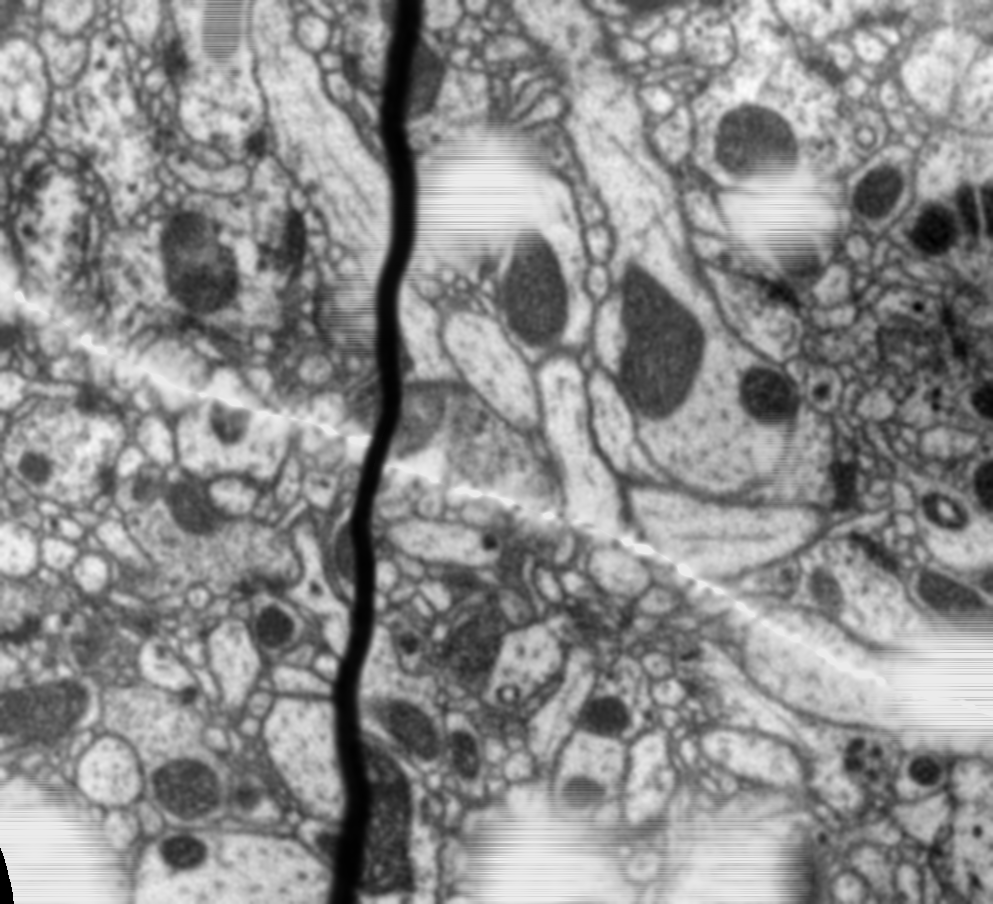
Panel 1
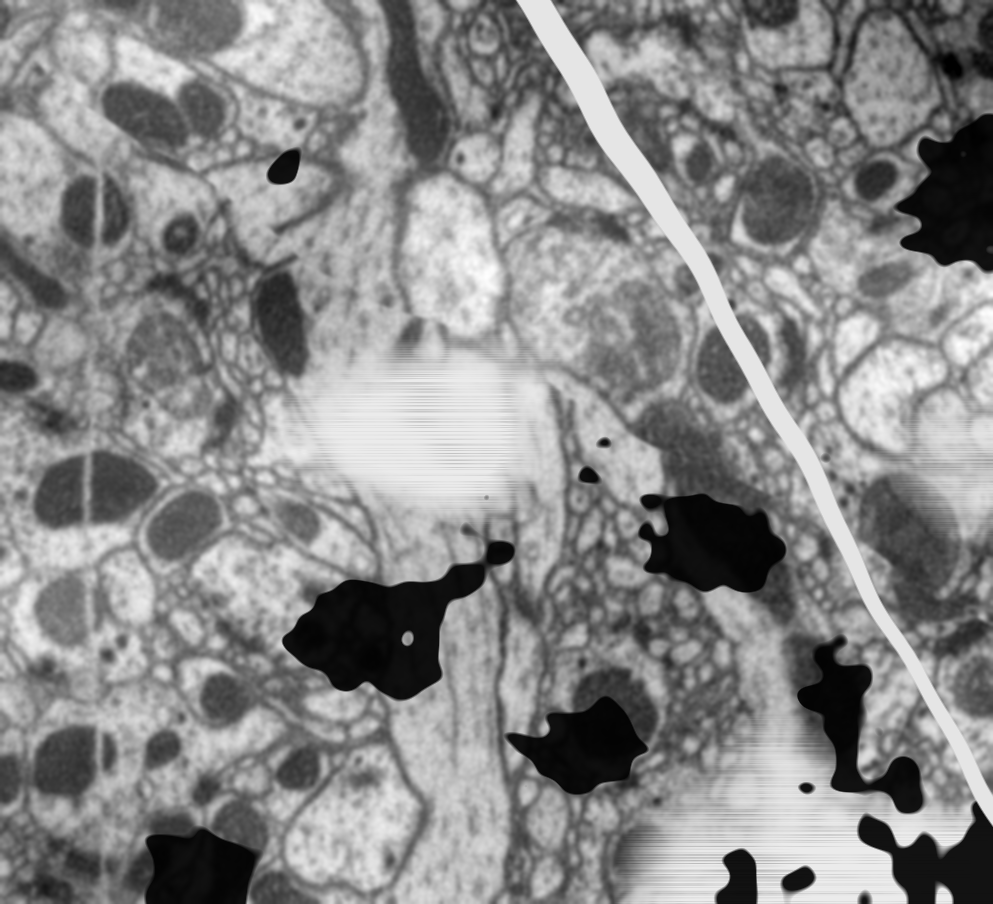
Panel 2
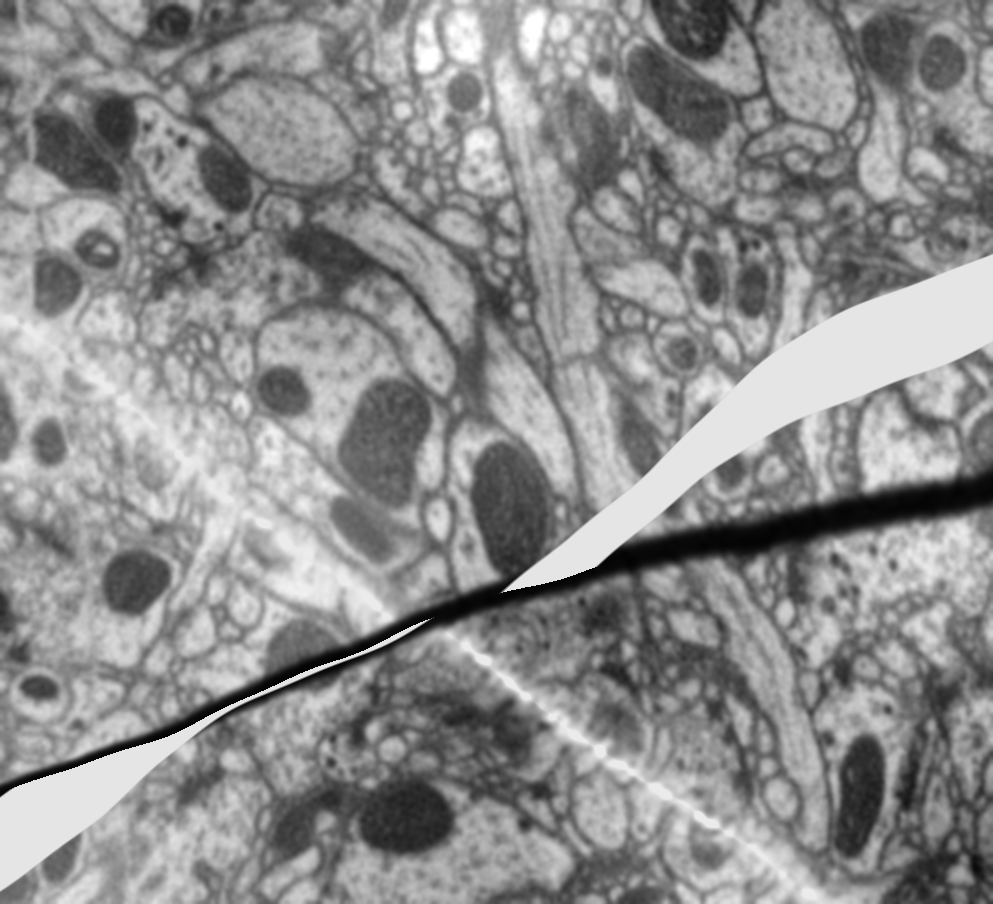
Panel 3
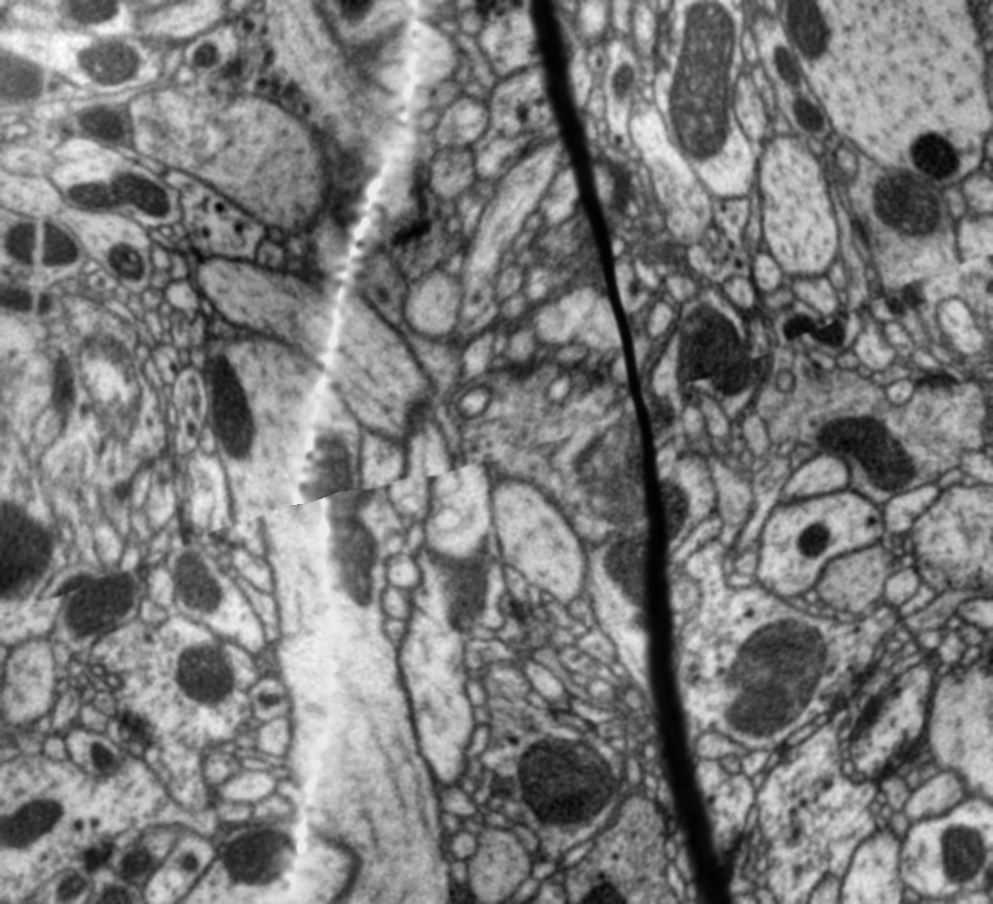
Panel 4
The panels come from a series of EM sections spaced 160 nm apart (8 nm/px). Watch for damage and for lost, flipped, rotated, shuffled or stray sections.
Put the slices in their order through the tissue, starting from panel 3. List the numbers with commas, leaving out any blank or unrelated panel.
3, 1, 4, 2

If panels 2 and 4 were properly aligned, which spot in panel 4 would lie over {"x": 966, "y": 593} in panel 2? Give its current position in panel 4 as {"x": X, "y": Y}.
{"x": 817, "y": 728}

